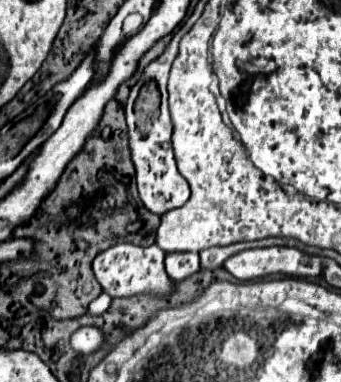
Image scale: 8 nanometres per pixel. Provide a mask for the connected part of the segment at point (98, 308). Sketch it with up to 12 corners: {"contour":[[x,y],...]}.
{"contour":[[102,292],[88,308],[90,316],[102,316],[112,298]]}

